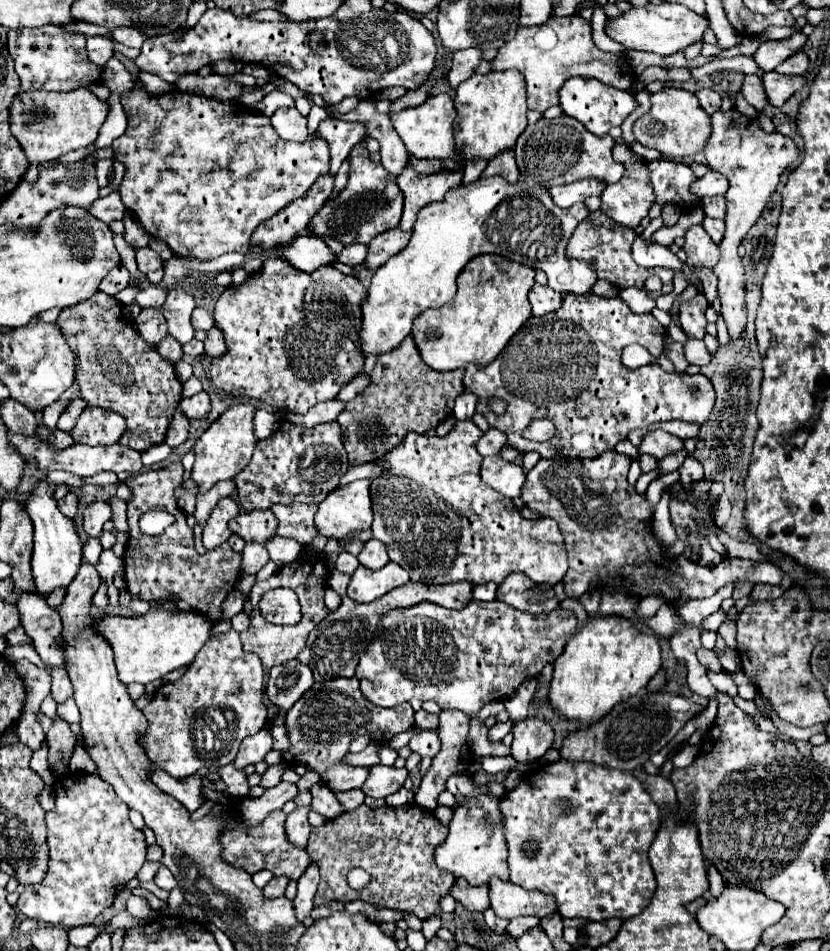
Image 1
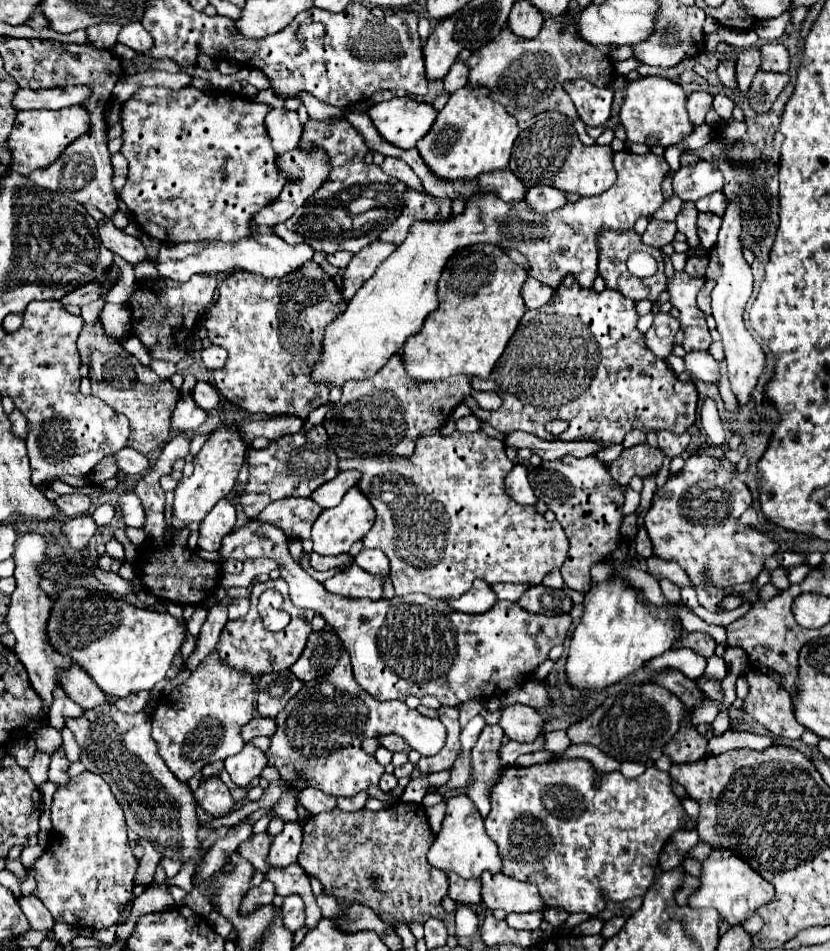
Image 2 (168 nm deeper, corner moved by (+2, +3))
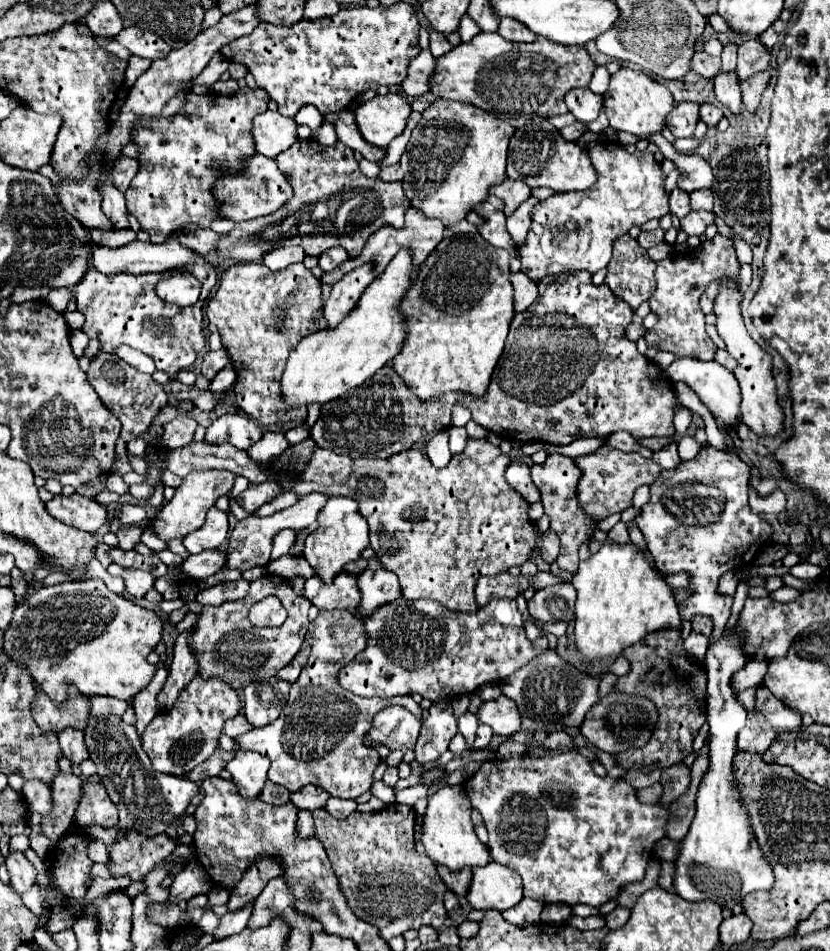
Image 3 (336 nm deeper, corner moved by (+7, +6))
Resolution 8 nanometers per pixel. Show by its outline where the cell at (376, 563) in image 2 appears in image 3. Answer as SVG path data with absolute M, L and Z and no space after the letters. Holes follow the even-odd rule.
M376 557L368 561L368 569L358 577L358 589L362 593L362 599L356 611L362 617L370 617L378 607L388 605L402 597L398 579L388 569L382 569Z

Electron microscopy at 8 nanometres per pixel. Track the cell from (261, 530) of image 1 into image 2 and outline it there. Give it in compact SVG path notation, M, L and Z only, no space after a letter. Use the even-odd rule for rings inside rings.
M259 518L249 520L241 528L231 530L223 538L221 546L221 562L235 558L271 558L279 564L281 576L289 584L289 596L295 606L299 608L311 608L319 612L331 628L337 628L343 648L351 656L351 666L357 684L369 692L377 700L405 700L407 696L435 696L443 706L459 706L469 700L487 700L503 696L507 690L513 690L527 682L529 674L547 660L547 654L553 646L563 644L571 626L571 616L531 616L529 612L523 612L517 602L509 600L497 600L487 612L481 614L465 614L455 612L447 606L445 600L435 600L423 594L407 594L407 596L395 596L391 600L347 600L343 596L335 596L327 592L327 588L311 578L289 554L287 546L289 538L281 528L277 528L271 522L263 522Z

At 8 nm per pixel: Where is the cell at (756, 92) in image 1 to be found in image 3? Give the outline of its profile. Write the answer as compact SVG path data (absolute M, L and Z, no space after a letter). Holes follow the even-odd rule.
M696 51L694 57L692 57L690 67L692 67L692 71L696 71L698 75L710 79L710 77L718 75L718 71L720 71L720 57L712 57L712 55L704 53L704 51Z

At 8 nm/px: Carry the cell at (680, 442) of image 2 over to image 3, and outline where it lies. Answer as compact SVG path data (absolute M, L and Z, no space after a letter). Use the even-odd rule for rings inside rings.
M672 443L672 445L668 445L668 447L660 449L660 451L656 451L652 455L652 461L658 463L658 465L662 465L664 469L674 469L680 463L680 457L678 457L678 451L676 451L676 443Z

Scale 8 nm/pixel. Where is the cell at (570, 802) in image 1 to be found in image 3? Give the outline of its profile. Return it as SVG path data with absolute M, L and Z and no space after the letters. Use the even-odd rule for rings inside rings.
M578 751L560 755L546 753L542 757L524 753L510 759L484 761L480 769L464 781L464 791L472 807L484 817L492 859L518 871L524 885L524 897L542 903L566 903L572 907L578 903L594 907L604 905L614 899L624 885L644 877L652 847L666 835L668 807L642 805L630 783L596 775L588 759Z

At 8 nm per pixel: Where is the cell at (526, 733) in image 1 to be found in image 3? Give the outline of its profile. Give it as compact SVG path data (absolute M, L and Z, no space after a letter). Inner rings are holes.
M500 695L494 701L484 701L478 709L478 721L492 727L498 735L512 735L520 731L520 713L508 697Z

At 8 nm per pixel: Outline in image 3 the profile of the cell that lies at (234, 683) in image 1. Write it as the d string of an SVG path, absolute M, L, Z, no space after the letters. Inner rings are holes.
M194 677L192 683L180 693L170 711L158 713L154 721L146 727L142 747L152 761L154 771L166 775L184 775L202 761L206 761L218 747L218 737L222 733L222 721L234 717L240 709L240 697L230 685L218 679Z

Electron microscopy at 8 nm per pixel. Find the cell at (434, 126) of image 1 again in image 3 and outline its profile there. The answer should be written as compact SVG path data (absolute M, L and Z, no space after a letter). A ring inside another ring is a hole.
M396 93L384 97L376 95L354 109L356 125L364 141L374 147L386 149L390 141L400 135L410 117L410 105Z

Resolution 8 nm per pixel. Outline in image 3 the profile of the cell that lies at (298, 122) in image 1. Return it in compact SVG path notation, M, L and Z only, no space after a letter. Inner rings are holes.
M264 111L252 121L252 137L258 153L276 159L298 139L296 121L282 117L278 111Z

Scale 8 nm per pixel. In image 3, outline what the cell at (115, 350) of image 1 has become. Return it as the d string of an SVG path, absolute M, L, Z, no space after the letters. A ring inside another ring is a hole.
M98 353L98 357L94 359L94 363L88 369L88 381L94 387L94 391L98 393L98 397L102 399L102 403L122 423L120 437L126 443L144 435L144 431L150 427L152 419L166 405L166 399L168 399L162 385L154 383L154 379L150 375L136 371L126 361L120 361L120 357L108 355L108 353Z

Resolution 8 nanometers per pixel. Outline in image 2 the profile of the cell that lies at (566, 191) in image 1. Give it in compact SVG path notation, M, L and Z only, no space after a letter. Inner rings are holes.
M539 184L527 192L527 202L535 212L547 214L557 208L563 208L567 204L567 198L565 198L565 192L559 192L557 188Z

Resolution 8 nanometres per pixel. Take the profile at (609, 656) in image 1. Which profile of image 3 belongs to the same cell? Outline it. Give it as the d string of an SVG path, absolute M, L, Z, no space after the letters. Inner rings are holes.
M606 541L588 561L580 561L572 585L578 591L574 625L576 647L590 661L604 657L616 659L622 649L634 645L646 633L664 627L680 627L680 613L672 587L634 543L618 545Z

